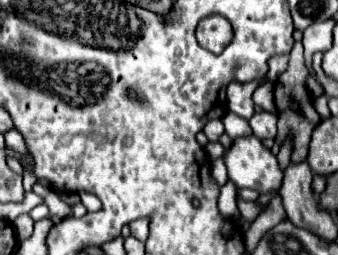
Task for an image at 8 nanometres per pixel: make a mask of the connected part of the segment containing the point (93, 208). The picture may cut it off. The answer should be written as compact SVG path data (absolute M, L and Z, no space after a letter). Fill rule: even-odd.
M78 192L80 198L82 198L82 204L86 206L88 212L98 212L102 208L102 202L98 200L98 196L90 194L90 192Z

